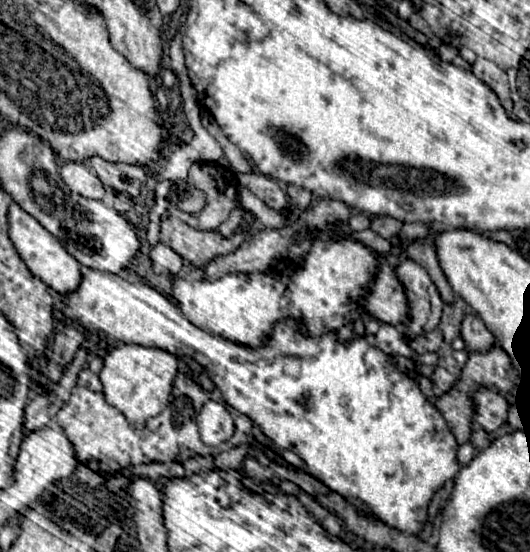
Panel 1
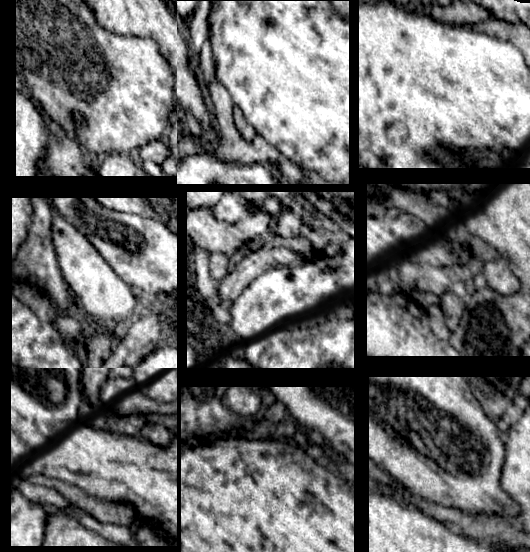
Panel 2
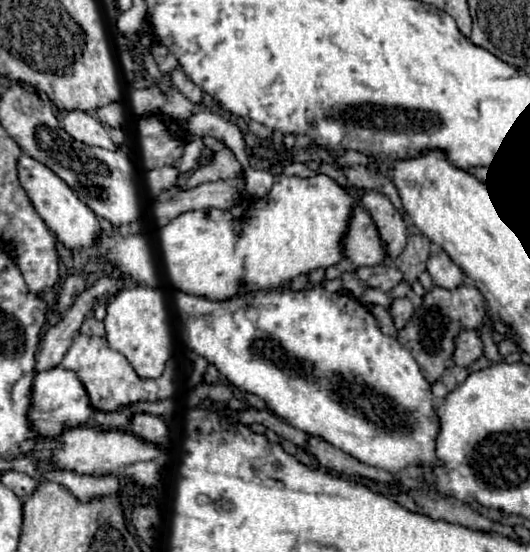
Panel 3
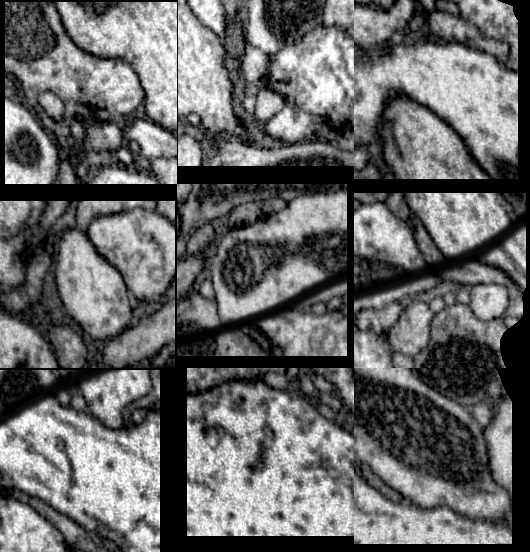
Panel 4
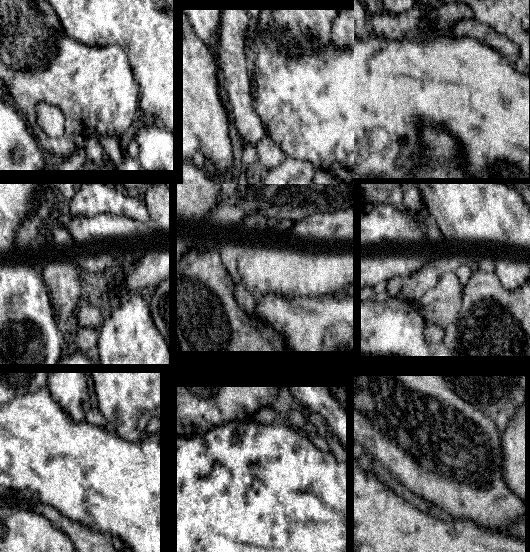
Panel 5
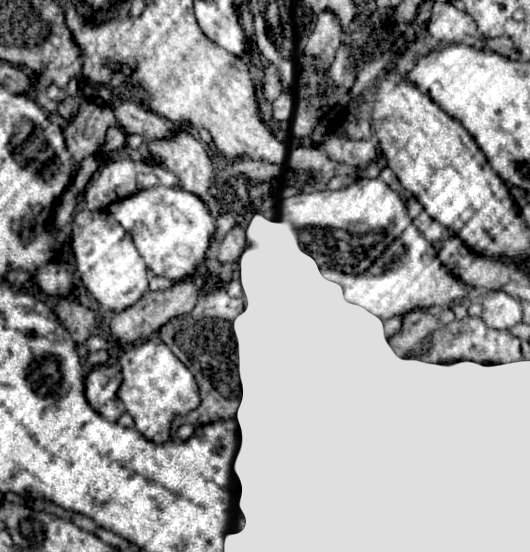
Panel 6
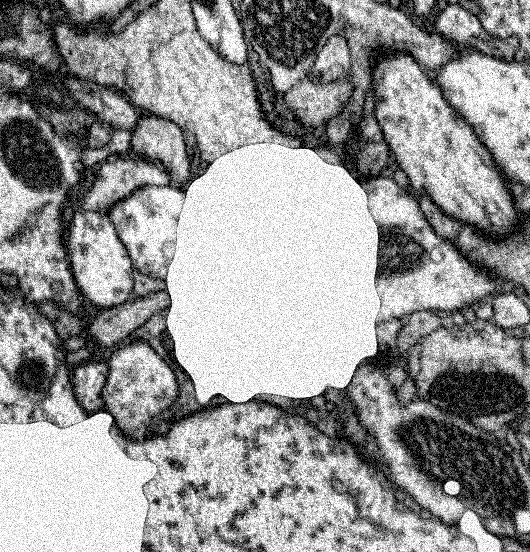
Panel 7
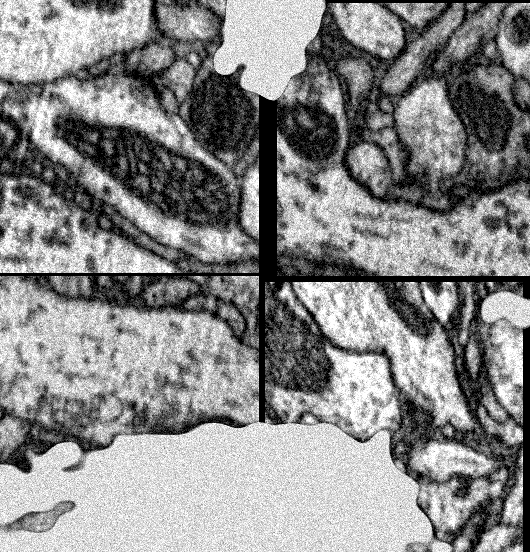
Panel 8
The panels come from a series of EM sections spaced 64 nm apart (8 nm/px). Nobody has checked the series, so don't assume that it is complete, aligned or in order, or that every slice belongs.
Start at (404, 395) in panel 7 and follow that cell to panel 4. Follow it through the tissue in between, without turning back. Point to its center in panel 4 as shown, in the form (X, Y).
(403, 365)

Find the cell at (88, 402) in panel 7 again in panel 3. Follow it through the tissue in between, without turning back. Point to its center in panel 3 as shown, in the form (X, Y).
(60, 399)

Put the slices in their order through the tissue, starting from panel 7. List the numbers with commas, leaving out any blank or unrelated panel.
7, 6, 4, 5, 8, 2, 3, 1

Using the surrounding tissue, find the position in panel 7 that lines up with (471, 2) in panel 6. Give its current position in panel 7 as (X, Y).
(480, 3)

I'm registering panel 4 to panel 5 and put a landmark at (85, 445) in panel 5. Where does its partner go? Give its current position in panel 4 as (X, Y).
(71, 436)

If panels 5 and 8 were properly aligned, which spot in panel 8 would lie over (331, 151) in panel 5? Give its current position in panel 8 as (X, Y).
(52, 401)

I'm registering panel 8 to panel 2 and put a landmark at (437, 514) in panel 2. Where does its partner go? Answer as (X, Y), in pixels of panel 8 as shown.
(168, 256)

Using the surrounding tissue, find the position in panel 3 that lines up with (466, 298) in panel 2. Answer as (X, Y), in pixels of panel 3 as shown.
(411, 296)

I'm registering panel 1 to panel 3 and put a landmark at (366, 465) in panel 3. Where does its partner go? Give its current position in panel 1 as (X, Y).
(391, 526)

